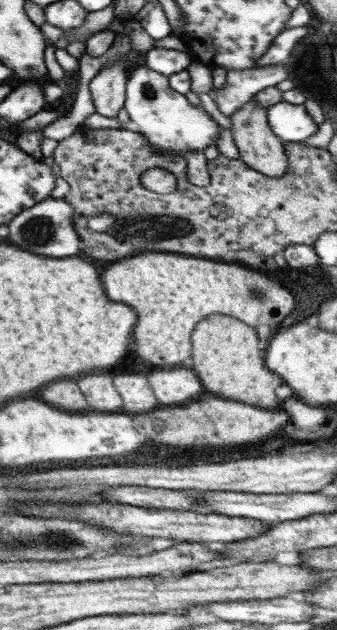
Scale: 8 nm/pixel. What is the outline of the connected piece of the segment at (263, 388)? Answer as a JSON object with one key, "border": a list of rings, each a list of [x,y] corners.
{"border":[[[212,313],[198,321],[191,332],[191,366],[203,388],[222,398],[243,402],[257,408],[274,408],[274,388],[281,378],[264,364],[265,349],[256,331],[237,318],[222,313]]]}

